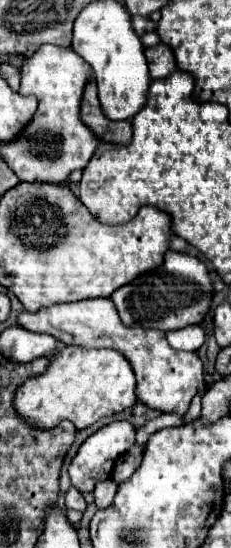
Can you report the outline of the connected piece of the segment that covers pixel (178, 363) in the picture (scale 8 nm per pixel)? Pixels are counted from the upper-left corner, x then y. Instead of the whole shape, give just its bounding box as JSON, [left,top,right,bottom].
[18,299,206,417]

